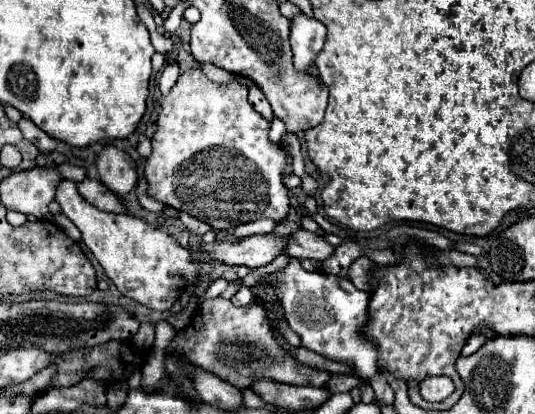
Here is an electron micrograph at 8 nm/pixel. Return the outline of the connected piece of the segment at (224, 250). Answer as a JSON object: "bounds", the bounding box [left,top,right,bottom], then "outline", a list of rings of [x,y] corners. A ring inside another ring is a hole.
{"bounds":[204,233,288,269],"outline":[[[268,233],[268,235],[252,235],[240,241],[220,241],[204,245],[204,251],[216,261],[228,265],[246,265],[250,269],[272,263],[278,255],[284,253],[288,245],[288,235]]]}

